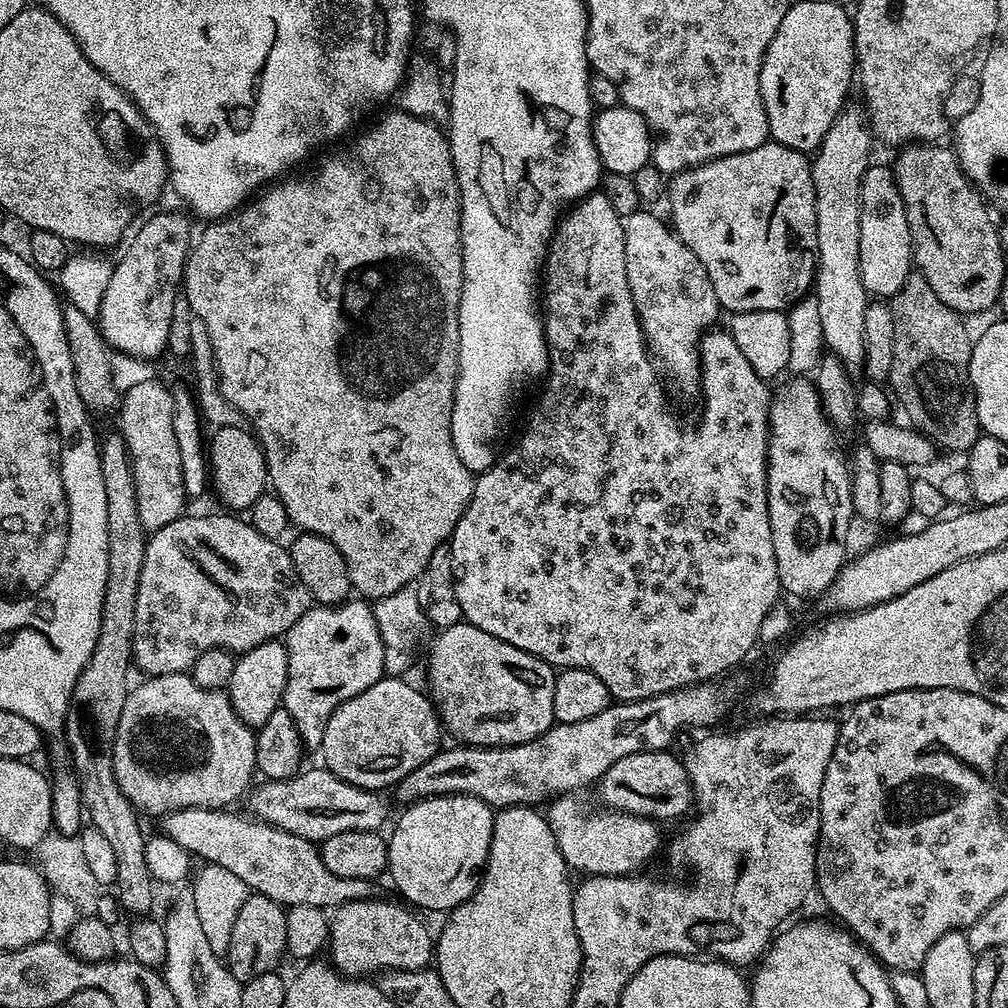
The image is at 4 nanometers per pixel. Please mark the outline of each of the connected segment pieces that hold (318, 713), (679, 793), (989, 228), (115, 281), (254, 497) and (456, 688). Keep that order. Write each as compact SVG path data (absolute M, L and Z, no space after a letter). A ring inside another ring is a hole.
M349 598L343 604L308 608L306 614L302 614L302 618L290 626L282 643L288 652L288 681L282 707L291 714L301 744L305 749L316 750L322 742L326 722L330 722L330 714L334 714L342 702L362 694L362 690L374 686L374 682L385 675L383 642L375 622L373 605L363 598Z
M661 750L658 752L635 752L626 758L618 758L606 770L606 774L600 777L600 804L605 808L611 808L614 812L629 812L635 816L647 816L657 822L664 820L676 820L679 816L687 817L694 804L692 783L684 769L683 759L679 755L671 756L671 751Z
M913 142L901 147L896 156L894 171L896 185L902 194L906 206L906 222L910 226L912 239L912 258L919 275L930 282L934 294L950 310L967 314L967 312L984 312L987 308L997 307L1000 292L1006 286L1004 280L1004 260L1006 254L1000 245L1000 233L997 221L992 221L989 205L980 195L975 184L960 169L960 162L951 147L939 148L936 142Z
M160 212L138 228L131 233L132 241L130 236L123 245L120 261L115 261L109 285L102 294L98 327L109 349L151 361L168 346L174 296L182 288L190 236L188 240L188 220L180 212Z
M228 424L216 433L211 433L210 443L206 448L206 455L210 465L210 484L216 488L216 496L225 504L225 509L251 509L260 496L265 495L269 487L268 467L264 461L264 449L260 441L247 427L239 428L236 424Z
M467 622L456 623L449 628L439 629L432 640L432 649L428 652L428 684L432 687L430 691L434 707L440 717L440 723L452 736L457 736L457 741L468 746L478 748L511 748L514 744L525 744L534 738L538 738L546 730L550 730L556 719L554 714L554 682L556 681L557 669L545 660L540 660L534 654L526 650L518 650L518 646L510 646L510 642L502 642L502 638L494 638L494 634L486 634L486 630L478 630L478 626Z

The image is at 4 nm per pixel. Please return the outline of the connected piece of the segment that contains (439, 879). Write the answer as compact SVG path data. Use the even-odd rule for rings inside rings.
M429 796L407 805L403 811L396 820L392 836L387 837L387 875L392 876L393 886L405 896L403 899L409 905L447 914L469 900L478 887L478 877L487 861L492 841L494 810L477 796Z

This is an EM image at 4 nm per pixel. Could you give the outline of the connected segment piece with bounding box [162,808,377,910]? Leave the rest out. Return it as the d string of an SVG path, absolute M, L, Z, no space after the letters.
M183 808L163 817L162 832L193 857L201 856L204 864L230 870L230 874L242 878L255 895L270 898L284 905L285 909L318 906L335 910L346 902L370 900L377 895L377 885L373 881L338 878L338 874L330 874L330 870L326 870L326 862L322 862L319 847L313 841L298 838L298 834L290 834L248 816L235 816L232 810L219 808Z

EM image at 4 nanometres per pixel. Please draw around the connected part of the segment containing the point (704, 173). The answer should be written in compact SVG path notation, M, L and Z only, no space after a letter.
M769 142L762 146L754 146L754 150L746 150L738 154L723 156L700 164L696 168L688 168L685 172L675 173L666 184L666 201L672 211L671 227L676 237L694 254L698 254L698 262L706 266L706 274L710 274L710 282L714 286L714 294L718 294L718 302L725 313L749 312L750 310L778 310L784 312L792 307L797 300L803 300L806 293L813 287L816 279L816 199L814 198L814 178L812 177L812 160L807 155L790 146L782 146Z

